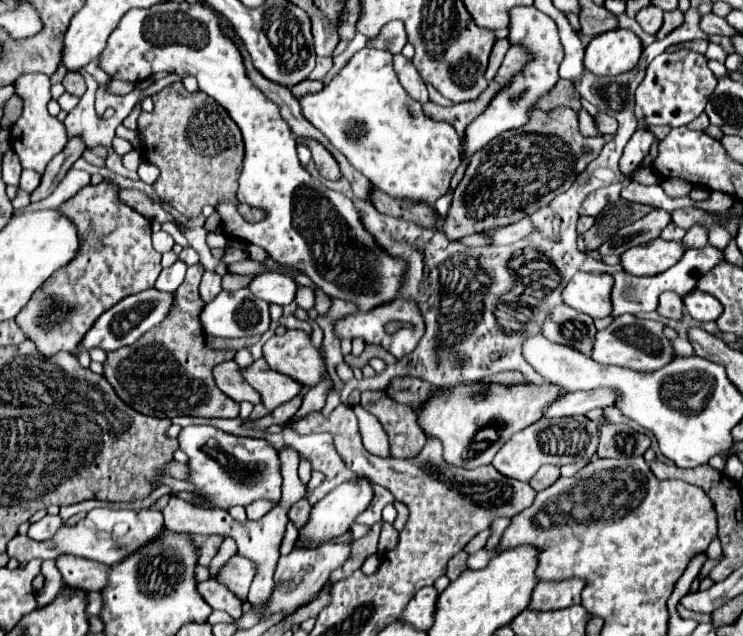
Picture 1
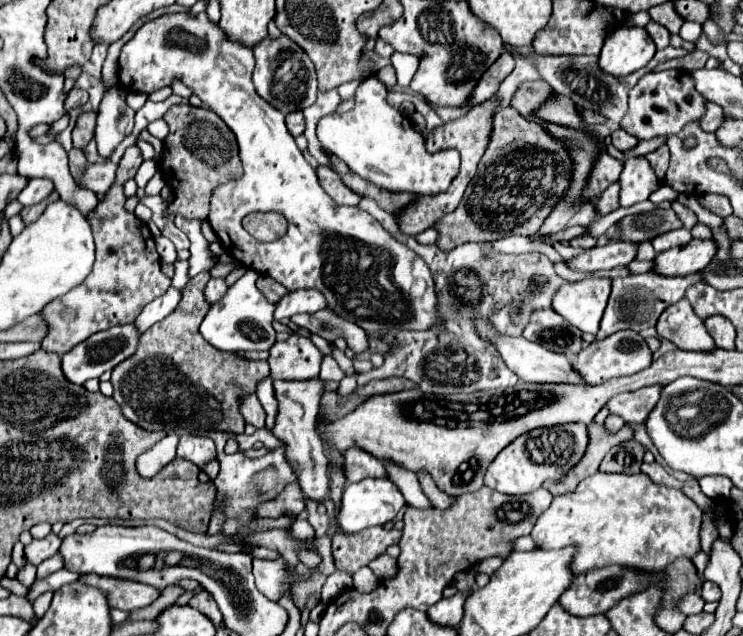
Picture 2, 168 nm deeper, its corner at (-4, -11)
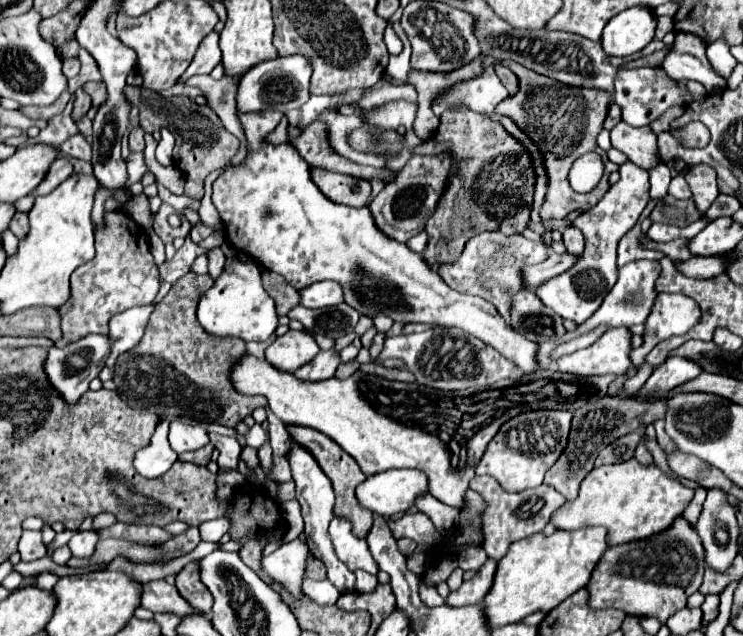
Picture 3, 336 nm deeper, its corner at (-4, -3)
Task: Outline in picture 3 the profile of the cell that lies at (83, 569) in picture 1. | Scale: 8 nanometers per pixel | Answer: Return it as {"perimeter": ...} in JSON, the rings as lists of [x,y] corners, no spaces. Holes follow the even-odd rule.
{"perimeter":[[[165,579],[149,581],[141,585],[141,607],[151,609],[153,613],[171,611],[177,617],[195,613],[195,609],[179,595],[175,585],[169,585]]]}

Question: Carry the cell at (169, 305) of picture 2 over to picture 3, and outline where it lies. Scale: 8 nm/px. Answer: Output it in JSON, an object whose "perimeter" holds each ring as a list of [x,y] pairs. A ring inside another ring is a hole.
{"perimeter":[[[155,303],[149,305],[141,305],[141,307],[131,307],[129,311],[117,313],[111,321],[109,321],[109,335],[111,335],[111,343],[113,343],[113,353],[107,359],[107,367],[115,365],[115,359],[129,351],[131,347],[135,347],[145,331],[145,325],[149,321],[149,315],[155,311]]]}

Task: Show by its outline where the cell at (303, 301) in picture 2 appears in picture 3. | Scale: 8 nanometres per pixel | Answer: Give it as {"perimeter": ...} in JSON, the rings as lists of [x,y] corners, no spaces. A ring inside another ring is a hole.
{"perimeter":[[[319,281],[313,283],[305,289],[299,291],[301,295],[301,305],[309,309],[319,309],[319,307],[333,307],[343,301],[343,289],[335,281]]]}

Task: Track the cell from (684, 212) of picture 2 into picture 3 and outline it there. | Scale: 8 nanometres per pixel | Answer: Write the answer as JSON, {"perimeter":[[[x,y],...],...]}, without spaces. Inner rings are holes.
{"perimeter":[[[677,175],[671,179],[671,185],[669,185],[669,195],[673,195],[675,199],[689,199],[691,197],[691,191],[689,191],[689,185],[685,181],[683,175]]]}

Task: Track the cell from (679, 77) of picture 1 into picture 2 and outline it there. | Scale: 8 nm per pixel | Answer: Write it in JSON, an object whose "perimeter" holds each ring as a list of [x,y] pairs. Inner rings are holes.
{"perimeter":[[[651,71],[643,75],[629,91],[629,109],[621,119],[621,129],[637,139],[651,139],[657,135],[671,135],[693,119],[701,119],[705,111],[705,99],[693,91],[693,81],[685,71]]]}

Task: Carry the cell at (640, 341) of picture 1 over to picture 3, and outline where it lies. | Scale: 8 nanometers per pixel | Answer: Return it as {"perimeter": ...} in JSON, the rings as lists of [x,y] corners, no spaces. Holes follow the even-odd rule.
{"perimeter":[[[625,327],[607,329],[593,345],[579,349],[571,355],[563,355],[557,361],[561,373],[573,373],[581,377],[589,375],[621,375],[631,365],[631,337],[633,333]]]}

